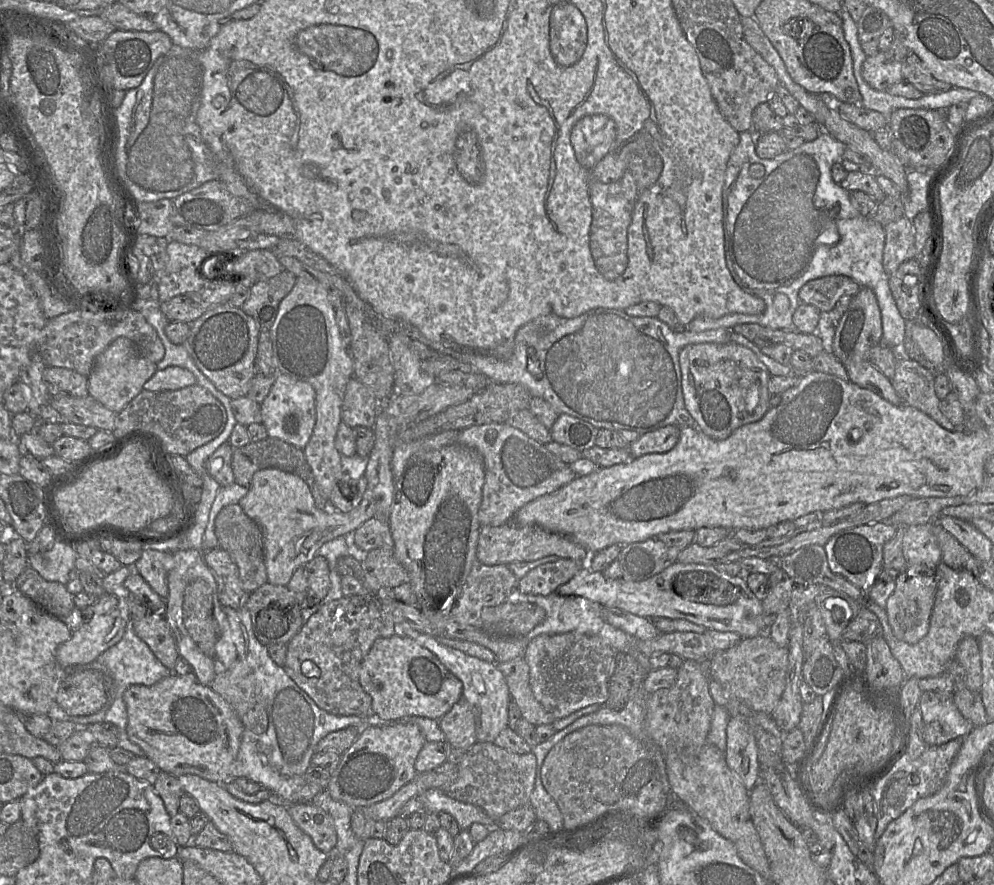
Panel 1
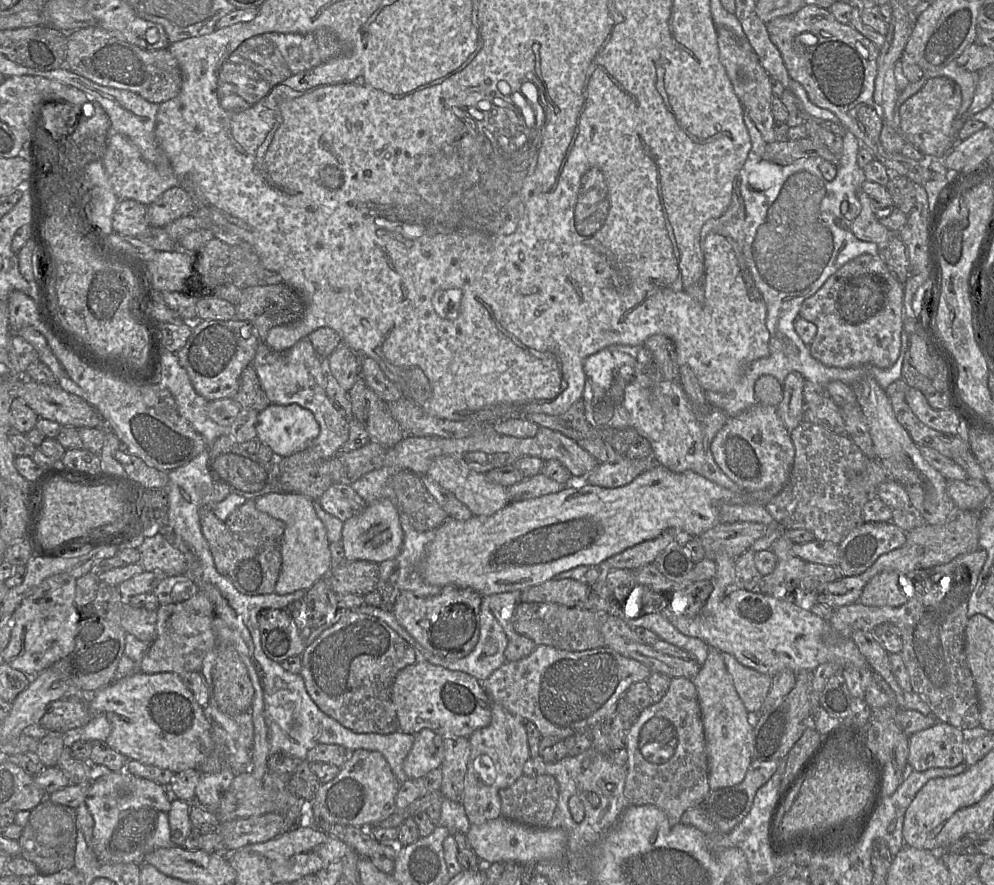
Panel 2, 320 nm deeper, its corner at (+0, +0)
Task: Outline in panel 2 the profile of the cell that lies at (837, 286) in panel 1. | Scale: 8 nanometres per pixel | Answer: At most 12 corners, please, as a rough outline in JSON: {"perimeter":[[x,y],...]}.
{"perimeter":[[880,253],[801,305],[828,367],[890,368],[904,285]]}

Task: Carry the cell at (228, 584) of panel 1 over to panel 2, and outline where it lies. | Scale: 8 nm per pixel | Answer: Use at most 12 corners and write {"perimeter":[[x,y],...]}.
{"perimeter":[[212,506],[200,525],[217,571],[227,576],[234,540]]}

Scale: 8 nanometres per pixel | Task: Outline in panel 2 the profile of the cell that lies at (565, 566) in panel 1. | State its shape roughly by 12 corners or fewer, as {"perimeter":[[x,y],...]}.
{"perimeter":[[667,530],[610,557],[597,567],[634,570],[652,564],[678,532]]}

